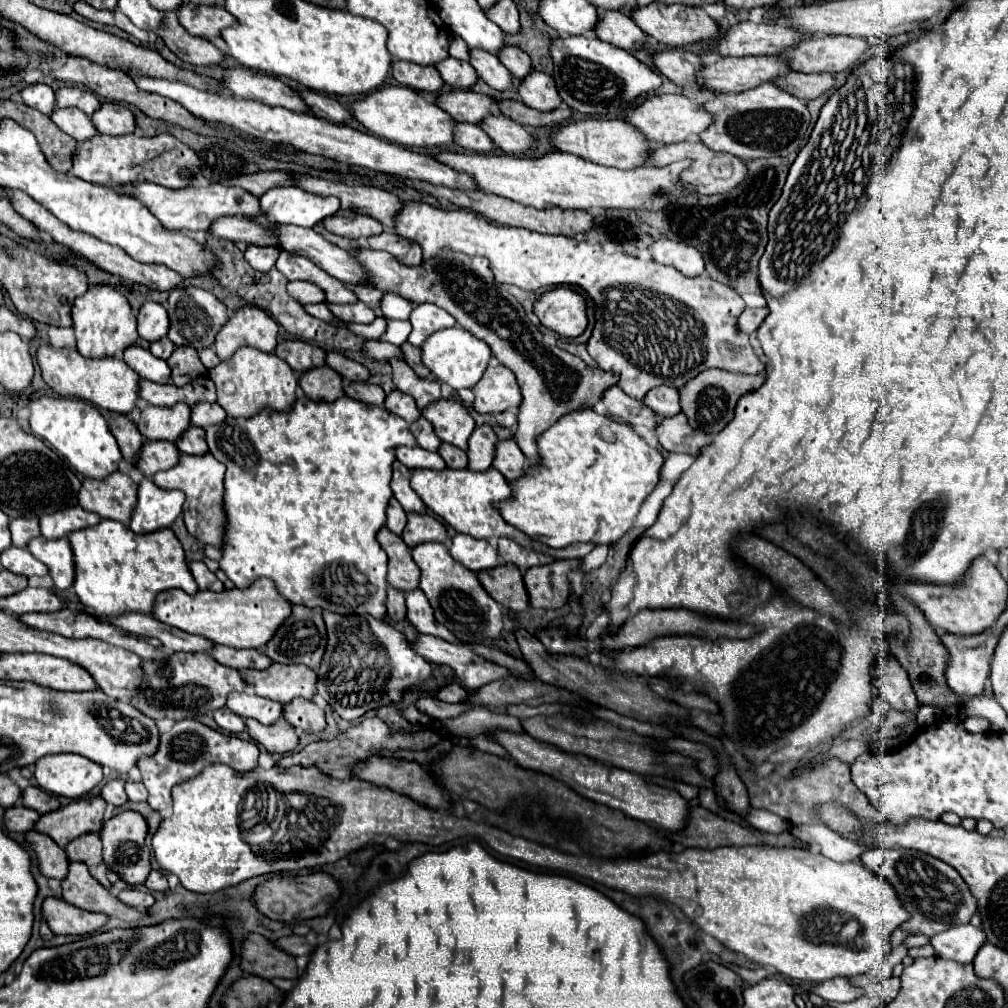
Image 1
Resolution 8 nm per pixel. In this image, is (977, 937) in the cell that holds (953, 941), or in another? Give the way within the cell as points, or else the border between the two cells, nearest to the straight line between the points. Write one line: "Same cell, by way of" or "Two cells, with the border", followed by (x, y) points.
Same cell, by way of (965, 944)

